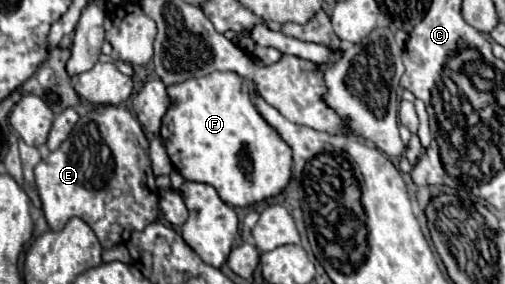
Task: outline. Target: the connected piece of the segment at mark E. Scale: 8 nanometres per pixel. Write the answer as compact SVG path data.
M101 105L83 115L61 147L35 167L35 181L49 227L59 231L71 217L79 217L95 231L103 249L125 243L133 231L145 229L159 217L149 141L125 107Z

